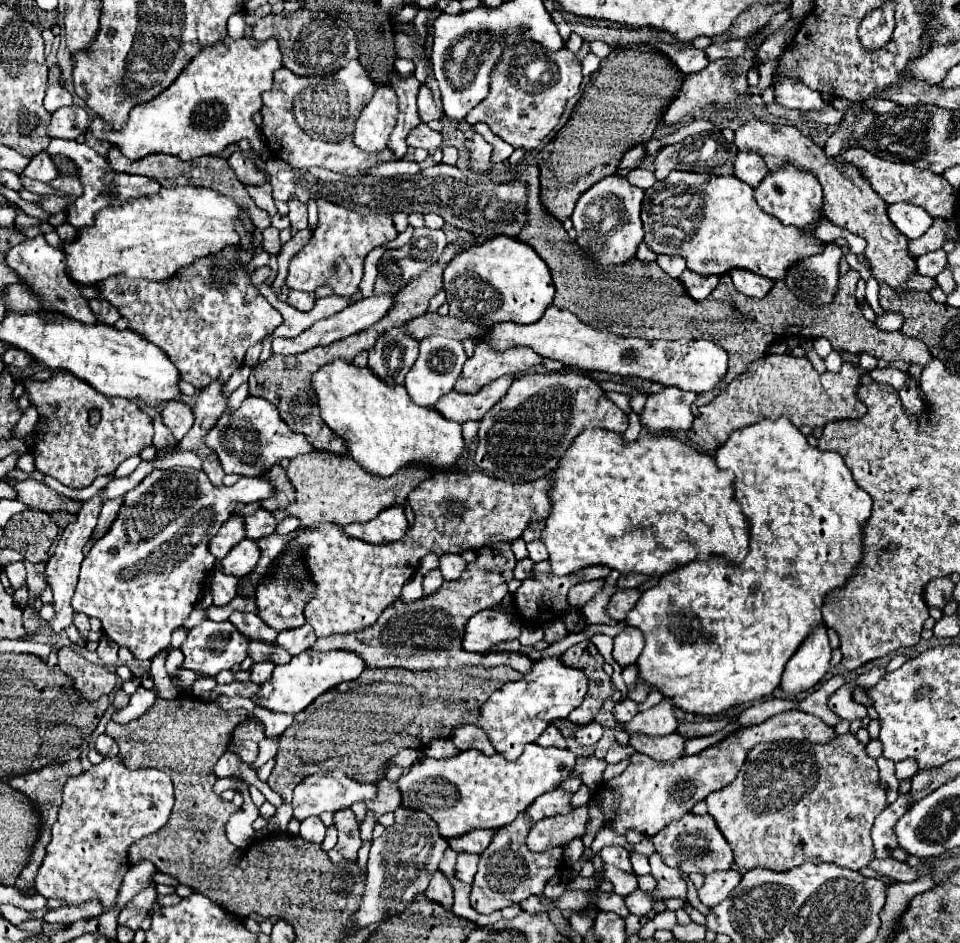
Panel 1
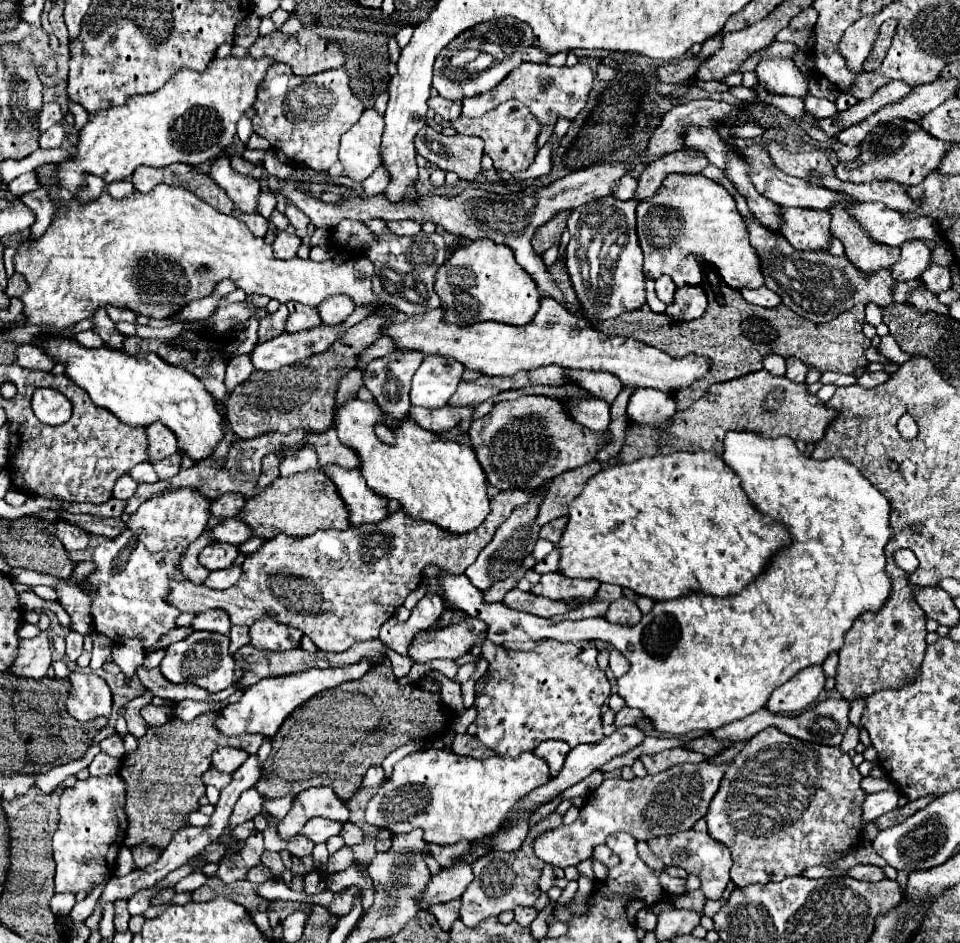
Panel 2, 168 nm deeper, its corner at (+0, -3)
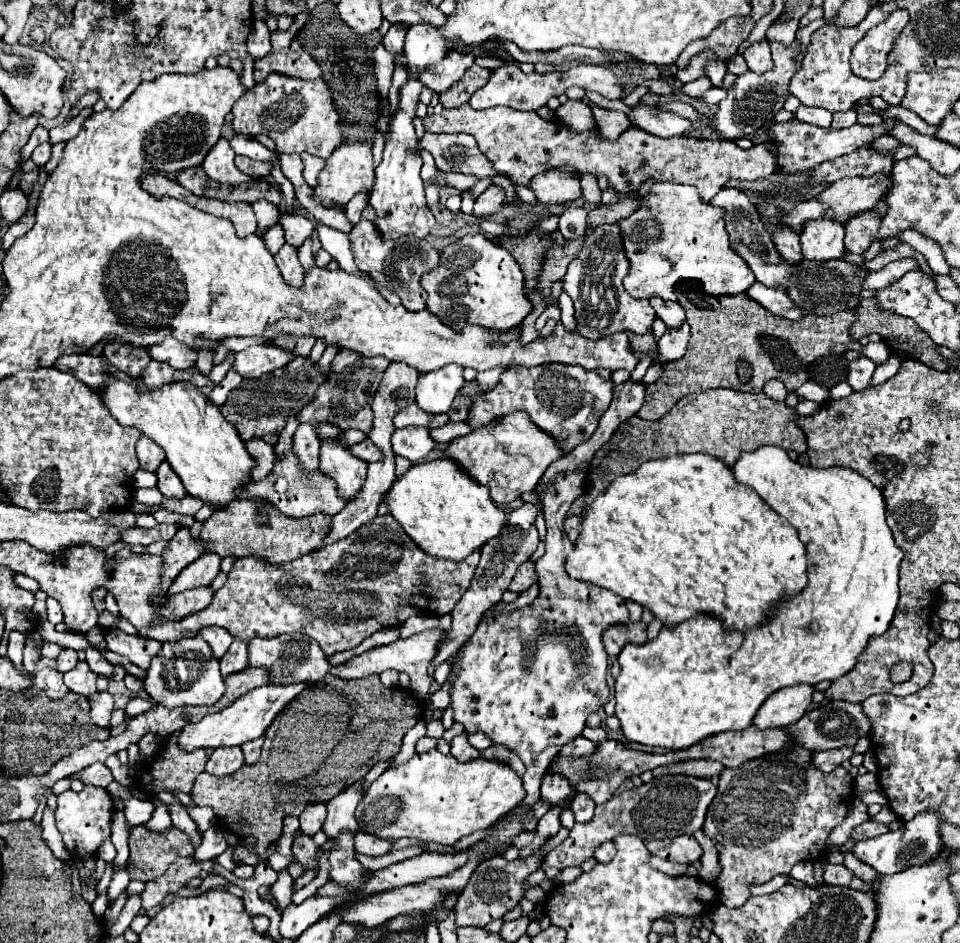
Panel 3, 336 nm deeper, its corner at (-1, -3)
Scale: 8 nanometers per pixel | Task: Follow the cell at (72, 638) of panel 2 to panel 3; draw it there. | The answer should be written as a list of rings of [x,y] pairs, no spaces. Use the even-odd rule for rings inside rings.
[[[62,649],[58,655],[58,671],[66,673],[78,665],[78,653],[74,649]]]

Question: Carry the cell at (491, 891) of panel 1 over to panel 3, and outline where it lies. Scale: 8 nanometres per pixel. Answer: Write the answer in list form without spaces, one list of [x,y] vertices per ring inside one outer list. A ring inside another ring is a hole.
[[[544,845],[540,849],[536,849],[536,853],[524,857],[524,859],[514,859],[514,861],[506,861],[502,855],[494,855],[492,859],[482,861],[476,871],[472,873],[468,885],[464,887],[464,891],[458,895],[456,901],[456,925],[458,927],[484,927],[494,919],[504,917],[504,913],[512,911],[524,897],[526,889],[524,889],[524,881],[528,879],[530,873],[534,873],[536,869],[540,869],[544,859]]]

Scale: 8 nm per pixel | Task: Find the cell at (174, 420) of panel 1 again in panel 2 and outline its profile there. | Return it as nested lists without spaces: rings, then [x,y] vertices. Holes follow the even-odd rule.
[[[153,423],[145,429],[147,433],[147,461],[155,463],[173,453],[177,453],[177,439],[175,435],[161,423]]]

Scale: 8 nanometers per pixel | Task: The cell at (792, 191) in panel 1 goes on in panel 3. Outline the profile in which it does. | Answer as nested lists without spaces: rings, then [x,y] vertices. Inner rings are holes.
[[[830,219],[806,221],[800,231],[800,245],[804,259],[828,261],[842,259],[844,249],[844,227]]]

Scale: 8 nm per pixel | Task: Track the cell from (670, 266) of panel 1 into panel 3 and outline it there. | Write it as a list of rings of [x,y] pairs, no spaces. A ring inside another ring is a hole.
[[[656,295],[650,297],[650,303],[656,309],[658,317],[666,323],[666,327],[672,327],[674,329],[674,327],[680,327],[684,323],[686,315],[684,315],[684,309],[682,309],[680,303],[676,303],[676,301],[662,301]]]

